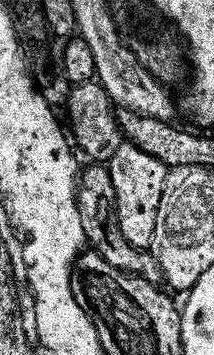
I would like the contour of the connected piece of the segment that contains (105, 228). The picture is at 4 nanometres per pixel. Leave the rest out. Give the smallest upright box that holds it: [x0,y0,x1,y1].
[78,164,159,280]

